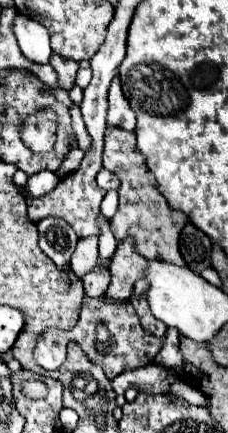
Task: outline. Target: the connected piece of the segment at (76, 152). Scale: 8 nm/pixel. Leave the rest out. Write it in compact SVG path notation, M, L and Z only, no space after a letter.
M77 147L77 149L73 149L73 151L65 157L65 161L61 163L61 167L55 171L55 175L57 175L57 177L65 177L65 175L69 175L69 173L77 171L77 169L79 169L81 159L83 159L83 151L81 151L79 147Z

